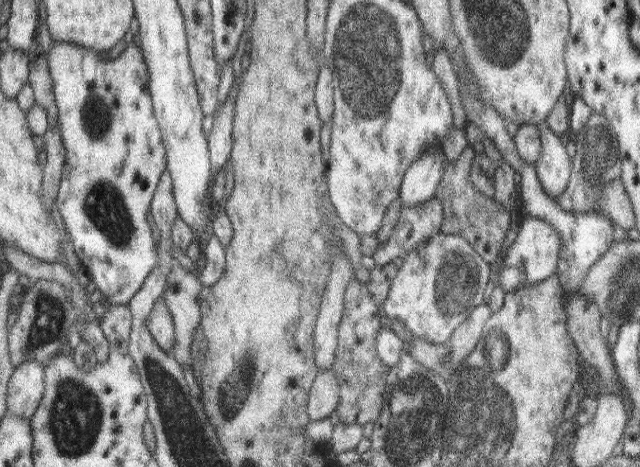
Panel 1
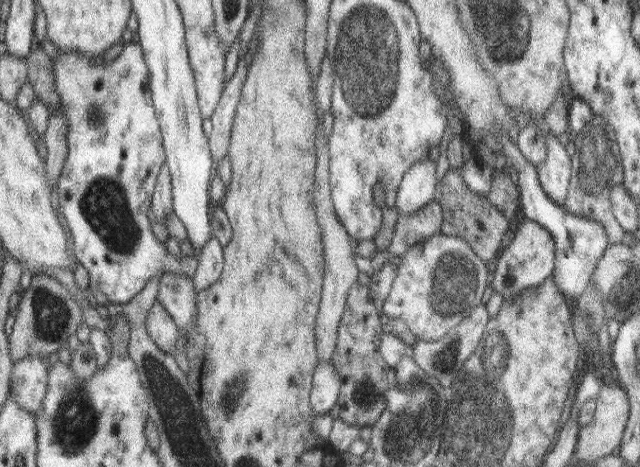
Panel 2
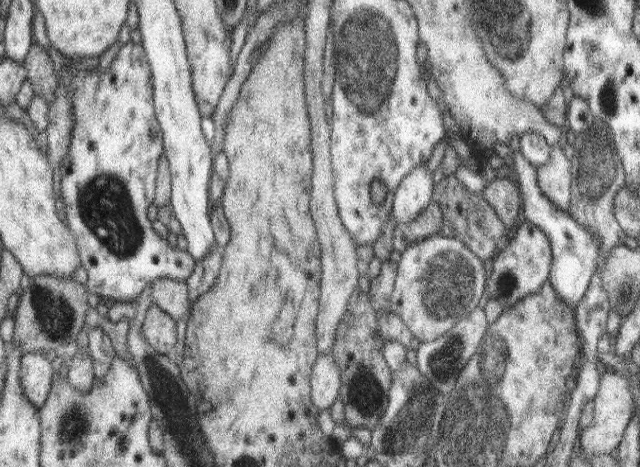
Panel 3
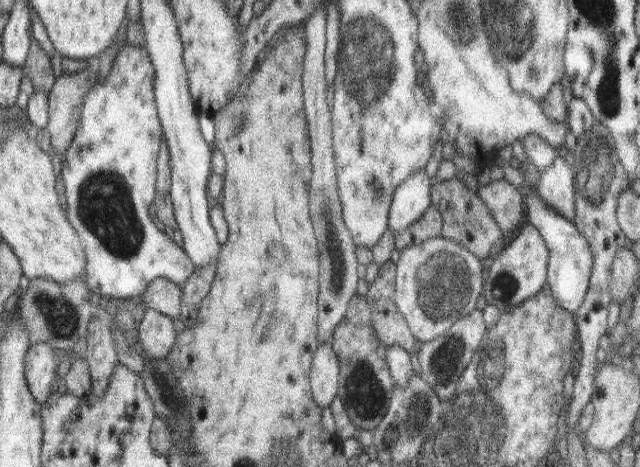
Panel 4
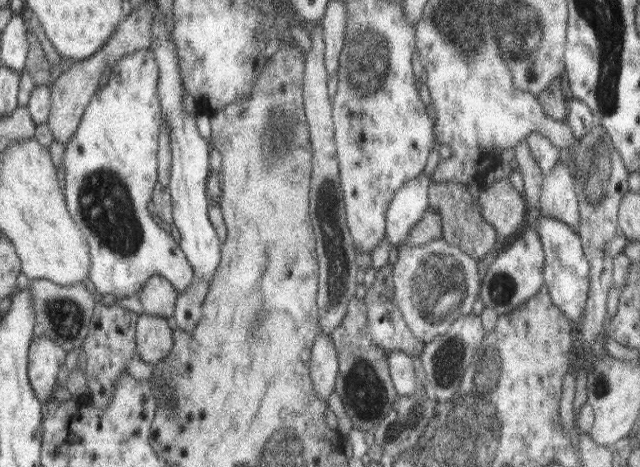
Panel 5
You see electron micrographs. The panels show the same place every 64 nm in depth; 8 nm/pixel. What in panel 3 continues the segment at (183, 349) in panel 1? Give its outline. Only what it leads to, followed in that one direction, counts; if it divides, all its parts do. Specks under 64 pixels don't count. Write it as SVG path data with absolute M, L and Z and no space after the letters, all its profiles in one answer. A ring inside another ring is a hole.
M161 278L151 284L151 304L161 308L165 314L175 318L175 322L191 316L187 284L173 278Z

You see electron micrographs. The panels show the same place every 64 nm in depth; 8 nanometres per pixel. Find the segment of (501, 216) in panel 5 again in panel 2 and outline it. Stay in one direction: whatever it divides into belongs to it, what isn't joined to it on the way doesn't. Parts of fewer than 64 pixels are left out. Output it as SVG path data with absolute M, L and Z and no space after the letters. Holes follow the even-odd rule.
M497 172L499 176L495 176L491 180L491 192L487 192L487 198L491 204L495 204L503 214L505 218L513 220L515 218L515 212L519 210L521 206L521 192L519 192L519 186L511 184L513 180L509 178L507 172Z

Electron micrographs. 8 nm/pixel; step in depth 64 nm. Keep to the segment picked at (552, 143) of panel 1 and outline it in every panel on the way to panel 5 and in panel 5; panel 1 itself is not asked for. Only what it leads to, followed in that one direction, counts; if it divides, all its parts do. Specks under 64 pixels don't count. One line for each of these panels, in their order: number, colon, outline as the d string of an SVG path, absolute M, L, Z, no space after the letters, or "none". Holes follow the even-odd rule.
2: M553 134L545 136L545 144L547 144L547 156L541 164L537 164L539 182L545 194L563 206L571 188L575 158L571 158L565 152L563 144Z
3: M561 144L551 146L551 158L547 164L537 168L537 180L541 192L557 204L557 208L563 208L569 212L569 202L573 198L573 180L575 180L575 162L571 162Z
4: M557 152L553 164L539 172L539 180L535 184L541 200L571 222L575 220L575 170L577 168L571 168Z
5: M561 160L555 164L555 168L543 178L541 184L541 194L539 194L539 208L543 216L549 216L553 220L563 220L565 224L569 224L569 228L573 228L575 232L579 232L579 196L577 196L577 176L569 174L569 168L565 164L561 164Z

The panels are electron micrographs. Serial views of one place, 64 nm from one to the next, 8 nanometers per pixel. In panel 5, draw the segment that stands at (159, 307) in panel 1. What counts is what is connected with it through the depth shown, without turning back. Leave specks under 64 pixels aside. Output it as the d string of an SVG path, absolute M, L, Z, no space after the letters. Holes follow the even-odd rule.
M141 314L135 322L137 356L147 364L161 364L175 348L177 334L167 326L167 318L155 314Z

